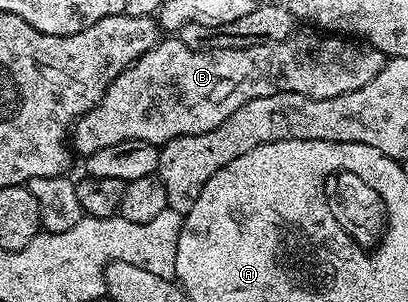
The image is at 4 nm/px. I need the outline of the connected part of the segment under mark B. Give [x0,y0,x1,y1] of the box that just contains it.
[72,32,388,156]

